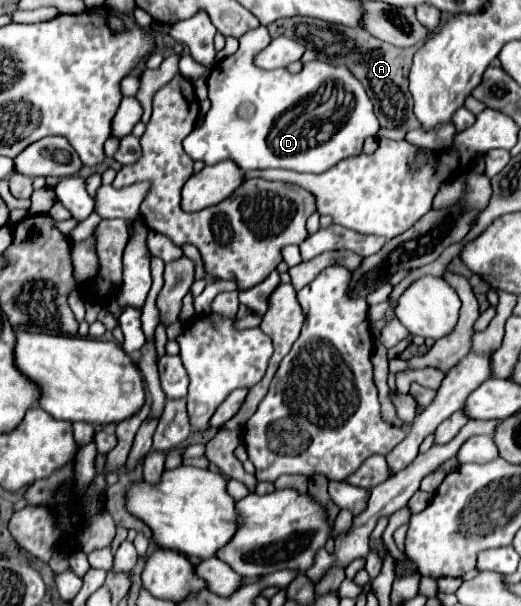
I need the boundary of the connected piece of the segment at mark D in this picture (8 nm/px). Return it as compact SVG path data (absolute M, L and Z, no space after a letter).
M258 26L240 36L240 48L236 54L214 64L206 80L212 108L204 116L204 122L184 140L184 150L192 156L192 160L202 160L204 164L232 160L242 170L286 168L294 172L320 174L340 160L360 154L364 140L368 136L376 136L378 118L356 76L342 64L334 66L322 60L306 62L298 74L290 74L288 70L260 70L252 64L252 58L262 46L268 46L268 42L270 34L266 26Z

